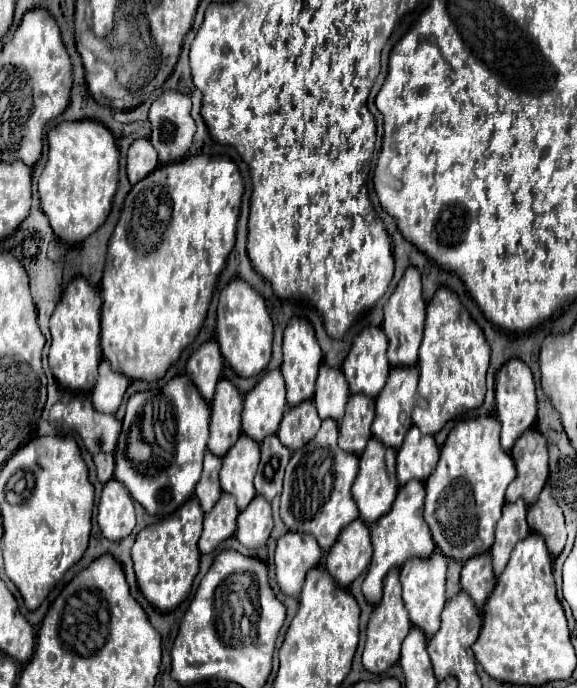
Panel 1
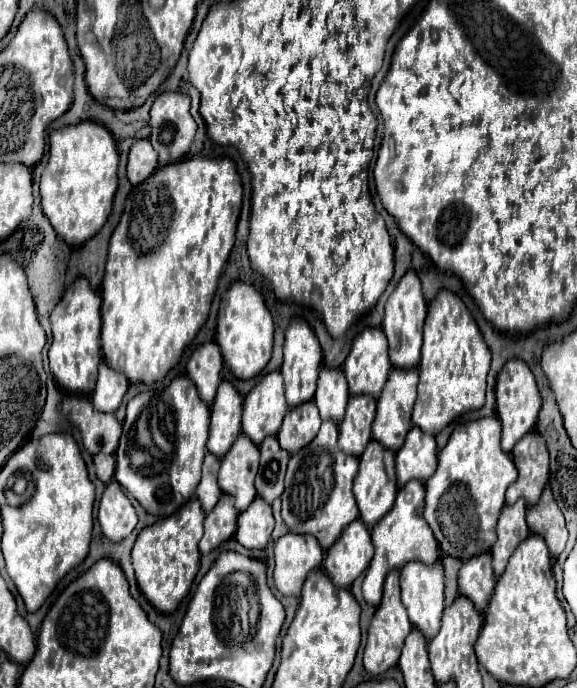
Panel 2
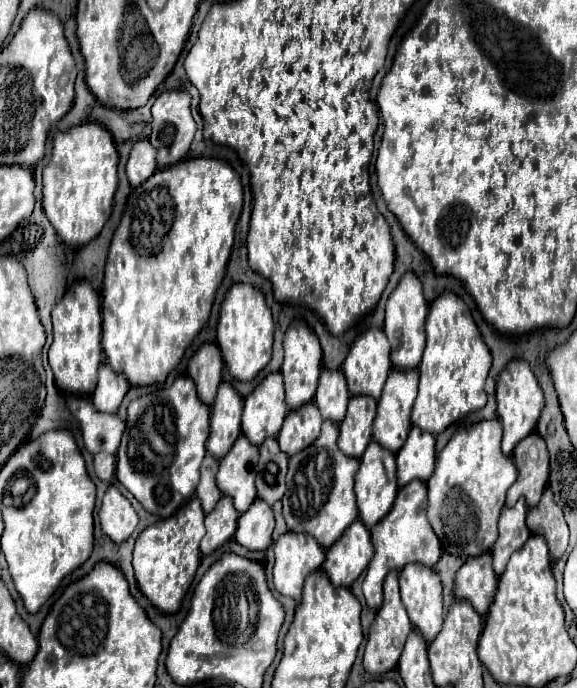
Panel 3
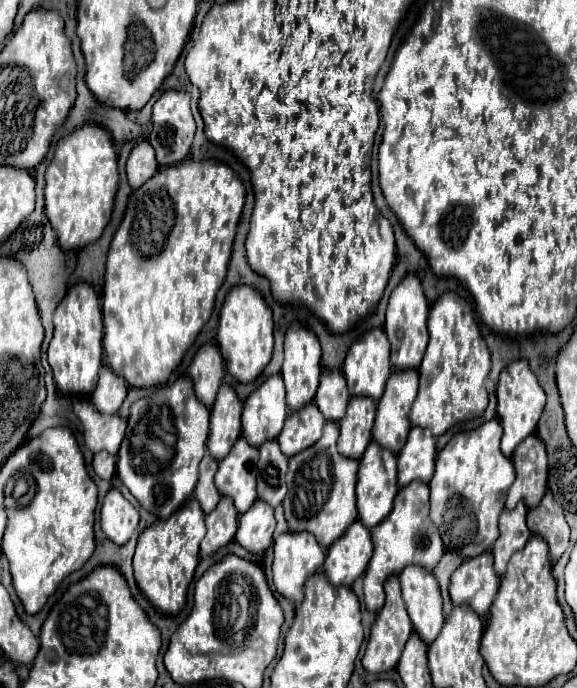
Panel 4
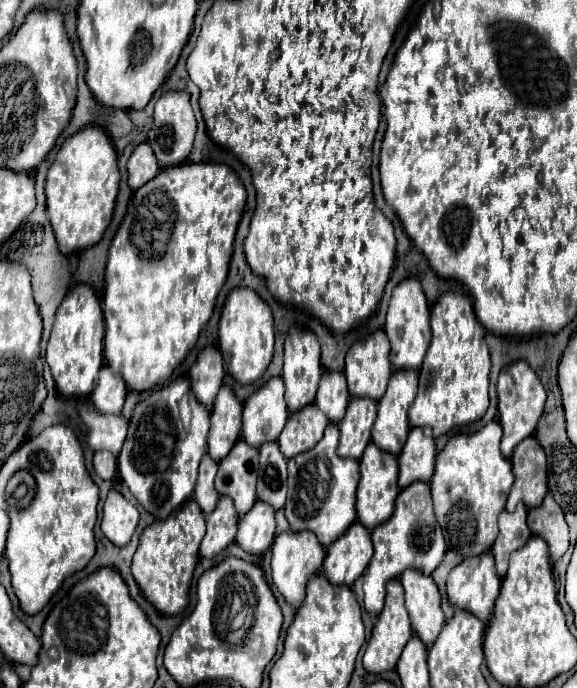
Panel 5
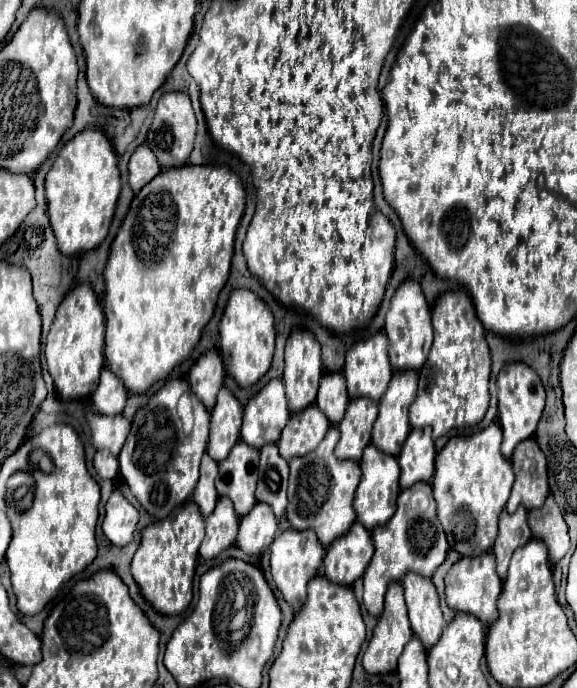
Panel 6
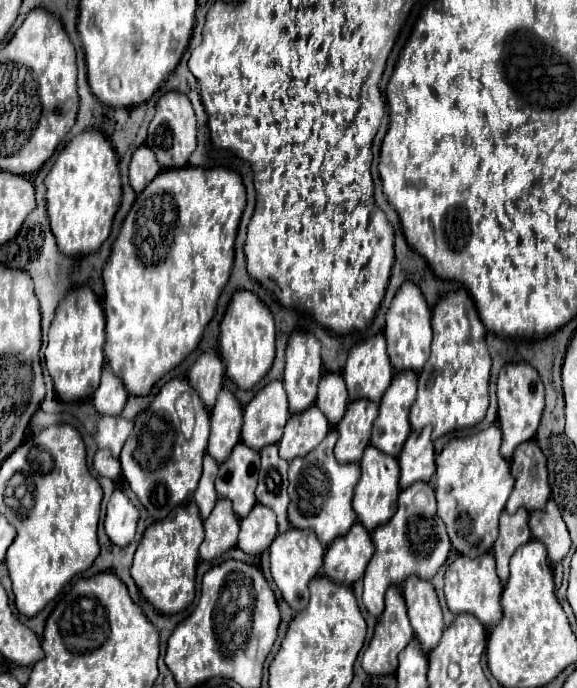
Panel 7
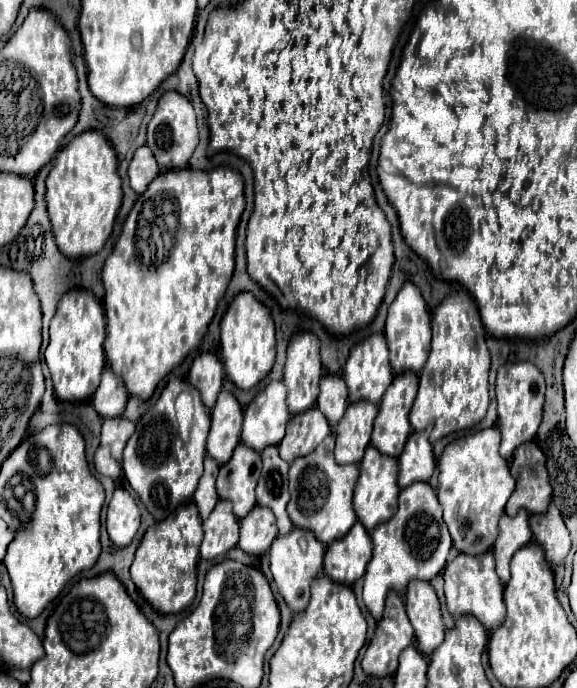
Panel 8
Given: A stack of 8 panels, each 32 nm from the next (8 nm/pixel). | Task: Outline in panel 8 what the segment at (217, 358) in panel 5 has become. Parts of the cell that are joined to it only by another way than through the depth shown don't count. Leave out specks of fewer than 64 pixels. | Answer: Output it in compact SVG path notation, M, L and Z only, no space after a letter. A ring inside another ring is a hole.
M202 352L200 356L196 356L188 374L188 382L198 388L200 398L208 410L214 408L214 400L218 398L218 392L222 388L222 378L224 366L214 354Z

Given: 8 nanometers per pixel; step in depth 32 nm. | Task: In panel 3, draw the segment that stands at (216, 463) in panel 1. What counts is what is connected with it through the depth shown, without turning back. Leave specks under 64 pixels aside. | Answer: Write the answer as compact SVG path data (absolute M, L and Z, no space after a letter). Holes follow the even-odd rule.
M206 454L202 460L202 466L200 466L200 482L196 488L196 496L202 502L202 508L206 514L214 510L214 506L218 504L218 500L222 496L216 486L216 472L218 472L218 460L214 456Z

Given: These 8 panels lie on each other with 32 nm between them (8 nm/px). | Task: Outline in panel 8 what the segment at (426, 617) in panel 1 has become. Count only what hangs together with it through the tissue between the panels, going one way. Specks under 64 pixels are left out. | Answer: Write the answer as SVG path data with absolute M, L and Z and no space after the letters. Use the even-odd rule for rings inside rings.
M412 580L406 592L406 612L416 632L416 648L428 658L444 640L440 602L430 582Z

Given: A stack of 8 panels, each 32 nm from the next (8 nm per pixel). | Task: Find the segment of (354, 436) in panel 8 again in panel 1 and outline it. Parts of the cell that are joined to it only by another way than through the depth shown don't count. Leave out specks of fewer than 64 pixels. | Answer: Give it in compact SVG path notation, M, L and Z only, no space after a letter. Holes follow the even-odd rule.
M362 394L350 396L346 404L346 414L338 424L340 426L338 446L344 452L360 456L360 452L366 448L368 440L372 438L370 424L374 420L374 404L376 402L372 396L362 396Z

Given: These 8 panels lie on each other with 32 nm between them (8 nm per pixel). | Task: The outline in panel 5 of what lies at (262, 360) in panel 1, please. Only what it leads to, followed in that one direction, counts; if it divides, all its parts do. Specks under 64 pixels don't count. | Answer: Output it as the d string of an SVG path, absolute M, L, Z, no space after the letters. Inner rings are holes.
M234 288L220 318L220 352L226 360L228 374L242 386L256 382L268 368L274 354L274 320L268 304L250 288Z

